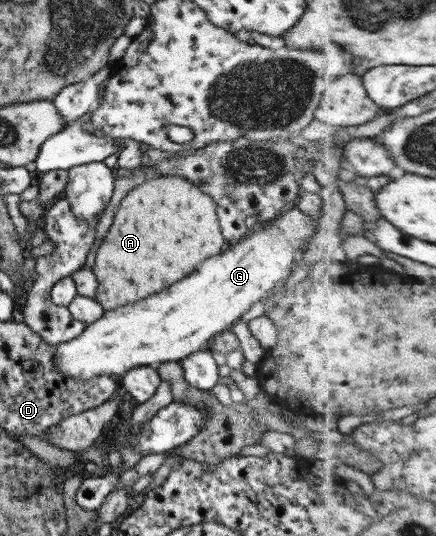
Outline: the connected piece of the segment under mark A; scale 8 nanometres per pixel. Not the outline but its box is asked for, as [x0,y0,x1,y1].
[93,177,227,312]

